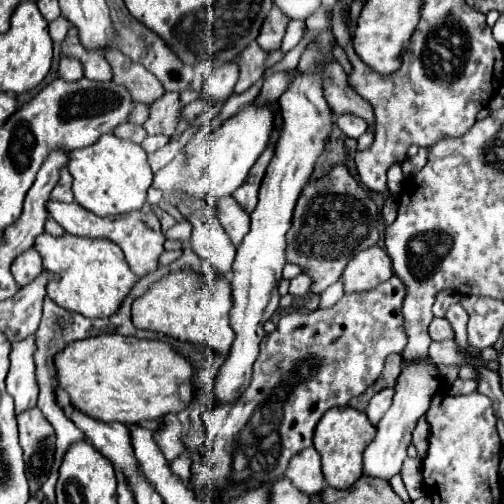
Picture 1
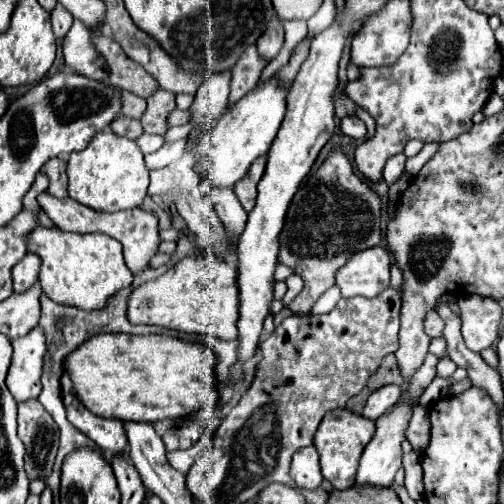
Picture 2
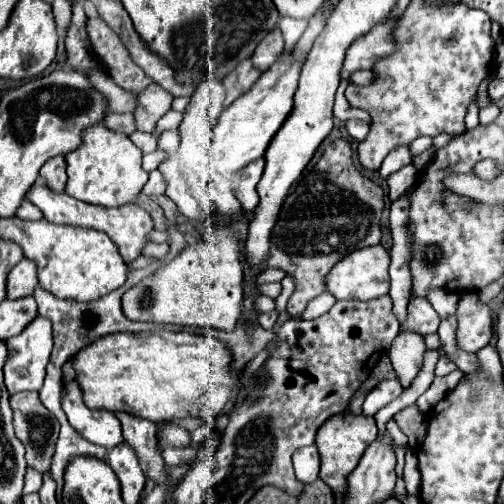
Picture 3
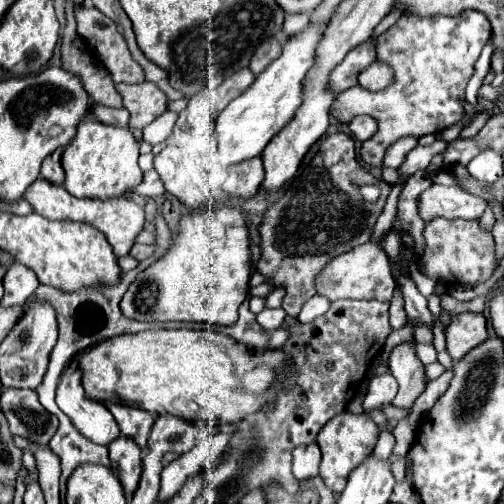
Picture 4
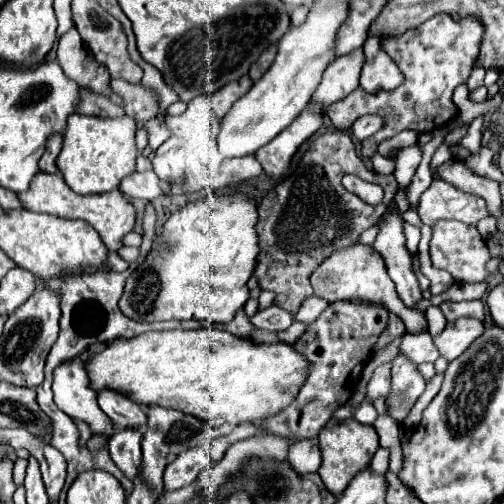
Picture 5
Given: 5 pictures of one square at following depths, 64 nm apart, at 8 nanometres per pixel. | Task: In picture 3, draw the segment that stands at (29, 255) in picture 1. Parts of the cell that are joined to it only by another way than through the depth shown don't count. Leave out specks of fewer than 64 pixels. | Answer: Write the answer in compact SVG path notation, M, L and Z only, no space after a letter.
M28 258L20 260L8 274L8 298L16 300L34 292L38 284L36 278L36 264Z

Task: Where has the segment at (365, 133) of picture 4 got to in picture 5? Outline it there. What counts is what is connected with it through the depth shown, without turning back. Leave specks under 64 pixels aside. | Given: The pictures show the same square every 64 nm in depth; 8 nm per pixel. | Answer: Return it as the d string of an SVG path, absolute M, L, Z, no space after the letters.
M370 114L370 116L360 116L354 124L352 124L352 134L362 142L366 138L370 138L372 134L376 134L380 130L380 126L384 124L384 120L376 114Z

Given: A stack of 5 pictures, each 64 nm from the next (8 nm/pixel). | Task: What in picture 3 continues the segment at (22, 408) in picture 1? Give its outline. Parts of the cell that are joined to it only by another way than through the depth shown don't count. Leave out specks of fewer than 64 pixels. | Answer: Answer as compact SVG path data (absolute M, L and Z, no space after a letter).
M38 316L30 322L18 336L6 340L8 360L4 364L4 380L10 394L16 392L38 392L42 388L42 380L46 374L46 364L52 352L52 324L50 320Z

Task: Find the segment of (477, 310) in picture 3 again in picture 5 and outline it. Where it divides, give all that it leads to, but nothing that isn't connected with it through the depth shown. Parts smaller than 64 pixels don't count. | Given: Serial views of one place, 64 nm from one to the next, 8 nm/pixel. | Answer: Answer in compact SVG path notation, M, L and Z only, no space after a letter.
M464 316L460 320L448 322L442 336L438 336L434 342L442 356L446 356L448 360L454 360L482 334L484 334L484 322Z

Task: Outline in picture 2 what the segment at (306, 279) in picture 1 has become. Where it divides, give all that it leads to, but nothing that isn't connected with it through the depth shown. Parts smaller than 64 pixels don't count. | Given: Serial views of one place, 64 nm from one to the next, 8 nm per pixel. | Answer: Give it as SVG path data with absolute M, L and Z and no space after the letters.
M292 274L286 278L286 286L288 286L288 292L284 296L284 306L288 306L304 288L304 280L298 276L298 274Z

